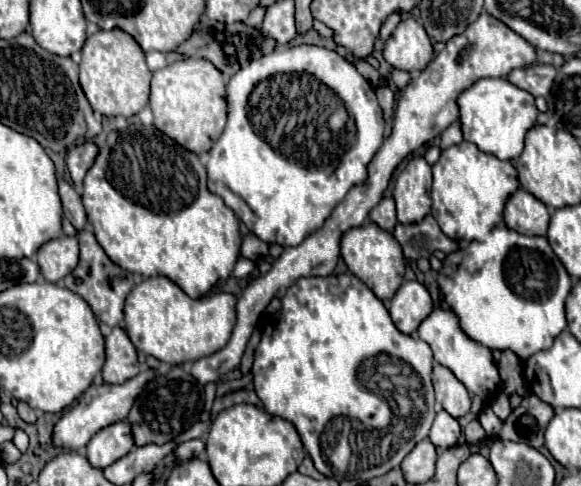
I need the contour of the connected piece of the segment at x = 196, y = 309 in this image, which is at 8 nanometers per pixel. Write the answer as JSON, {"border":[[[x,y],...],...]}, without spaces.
{"border":[[[150,277],[138,283],[124,303],[124,329],[138,351],[158,361],[180,365],[216,353],[228,343],[236,311],[236,299],[228,293],[216,293],[202,299],[190,299],[176,283],[166,277]]]}

